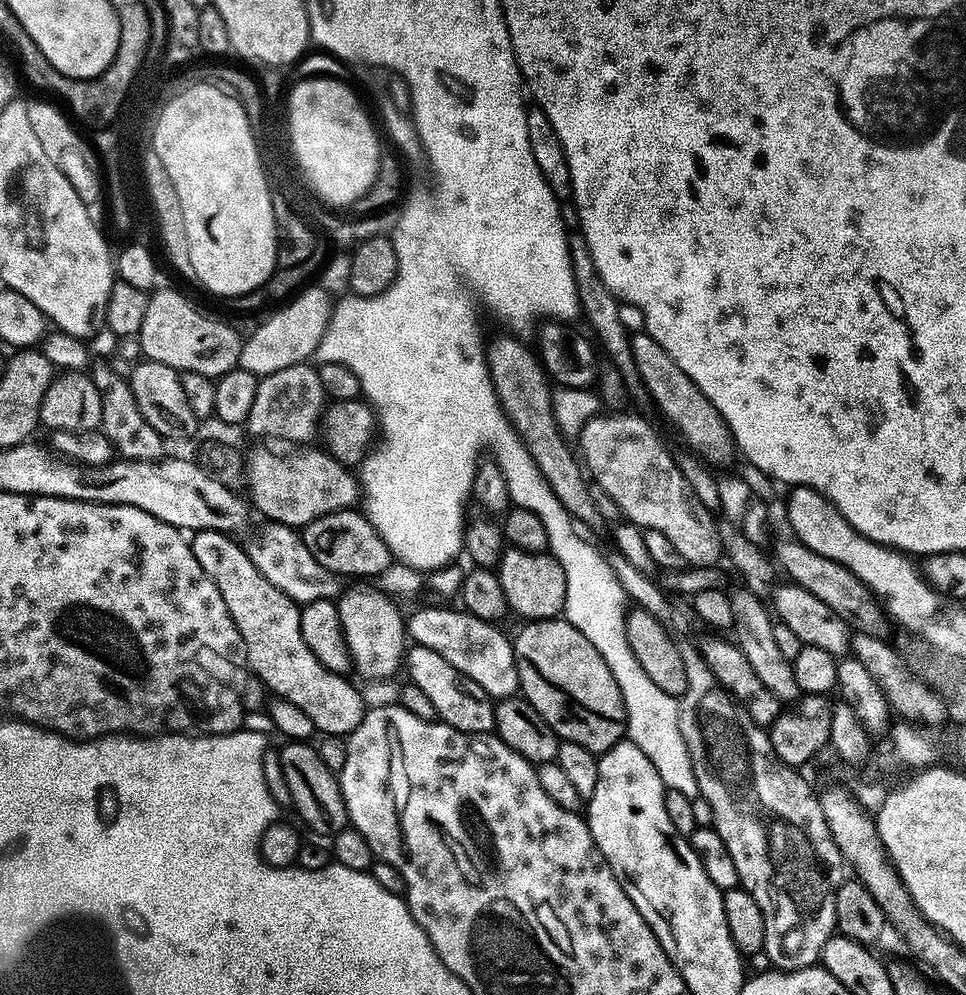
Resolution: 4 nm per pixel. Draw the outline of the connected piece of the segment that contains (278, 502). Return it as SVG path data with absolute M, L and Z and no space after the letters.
M264 448L261 452L256 452L253 456L250 456L250 493L252 492L252 496L254 499L260 503L260 512L266 517L269 521L275 522L277 524L286 524L289 528L295 528L297 530L303 529L304 525L309 524L310 522L314 522L318 518L322 518L326 514L330 514L331 512L342 512L353 507L352 504L356 500L356 490L358 494L358 480L354 475L353 469L349 467L349 465L342 464L340 461L335 460L331 454L327 451L321 450L321 452L300 452L304 450L292 450L296 452L292 452L289 456L279 456L276 452L271 452L270 449Z

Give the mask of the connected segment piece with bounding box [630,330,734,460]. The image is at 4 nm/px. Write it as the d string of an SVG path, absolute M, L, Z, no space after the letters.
M633 331L630 339L634 366L640 375L639 383L644 384L645 390L652 395L657 406L674 422L690 445L702 448L716 460L726 459L734 452L734 441L722 414L718 414L710 398L706 398L706 394L698 390L698 386L686 374L686 370L682 370L678 362L674 362L674 358L670 358L670 354L666 354L666 350L662 350L662 346L654 342L654 338L647 332Z

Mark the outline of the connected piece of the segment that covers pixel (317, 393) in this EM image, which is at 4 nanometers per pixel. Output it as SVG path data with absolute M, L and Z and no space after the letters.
M305 362L302 364L295 364L294 366L286 366L286 370L278 370L274 374L270 374L269 376L263 377L260 380L260 385L258 386L258 390L256 391L256 397L254 398L254 406L250 406L250 414L248 415L248 419L246 421L246 428L249 428L250 431L253 432L256 436L269 436L272 440L293 440L293 445L300 446L303 440L312 440L316 436L316 431L318 433L322 428L322 417L326 412L326 397L324 395L324 387L322 386L322 382L320 381L320 373L317 371L315 367L311 368L311 363Z

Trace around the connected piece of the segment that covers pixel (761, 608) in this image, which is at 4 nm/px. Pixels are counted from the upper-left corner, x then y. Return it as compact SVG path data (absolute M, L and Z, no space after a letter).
M737 587L737 592L731 593L730 607L734 610L734 622L730 629L734 642L746 654L754 674L758 679L782 702L795 702L800 699L802 693L798 686L798 678L794 678L791 659L782 656L778 645L774 642L774 616L769 605L761 597L756 596L748 588Z

